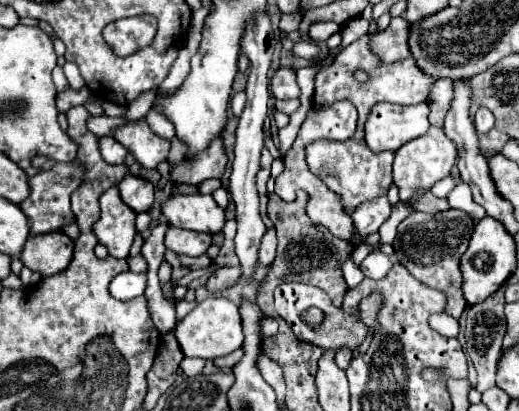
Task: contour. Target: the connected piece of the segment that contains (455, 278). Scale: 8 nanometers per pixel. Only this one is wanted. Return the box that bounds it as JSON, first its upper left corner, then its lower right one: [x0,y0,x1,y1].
[393,209,475,319]

